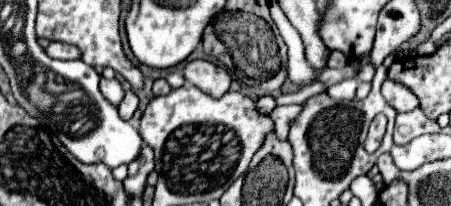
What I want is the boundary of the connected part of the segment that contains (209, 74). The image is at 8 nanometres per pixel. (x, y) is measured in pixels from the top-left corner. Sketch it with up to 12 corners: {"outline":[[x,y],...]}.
{"outline":[[206,59],[190,61],[184,77],[210,97],[230,87],[226,69]]}

